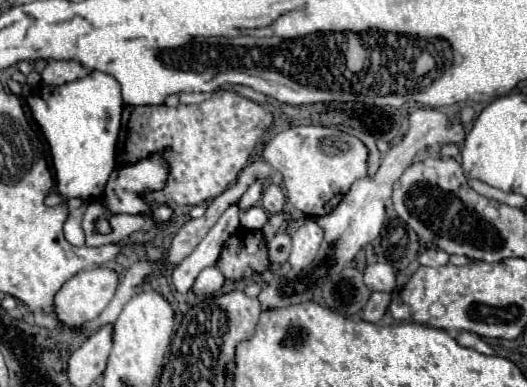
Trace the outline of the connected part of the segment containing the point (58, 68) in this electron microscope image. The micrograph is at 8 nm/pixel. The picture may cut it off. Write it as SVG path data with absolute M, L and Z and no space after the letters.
M49 60L45 70L41 72L43 82L53 84L53 86L73 82L83 76L87 76L87 68L83 68L83 64L75 60Z

